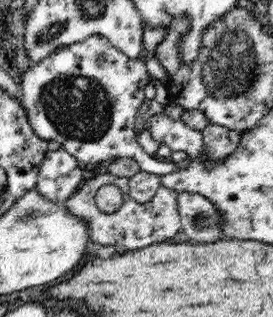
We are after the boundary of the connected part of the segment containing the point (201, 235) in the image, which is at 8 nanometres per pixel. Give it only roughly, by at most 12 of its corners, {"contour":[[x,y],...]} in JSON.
{"contour":[[199,194],[178,197],[192,244],[226,240],[224,213]]}

